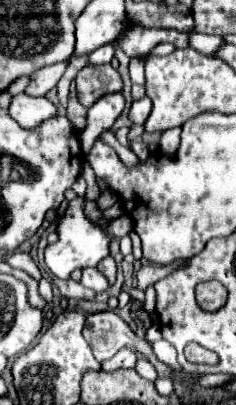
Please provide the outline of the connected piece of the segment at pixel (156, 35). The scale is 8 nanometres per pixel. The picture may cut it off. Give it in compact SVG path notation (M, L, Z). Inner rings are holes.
M129 26L117 40L121 50L127 56L137 56L145 58L157 44L171 42L175 48L185 48L189 46L187 36L183 38L177 34L177 30L157 30L157 28L141 28L141 26Z

